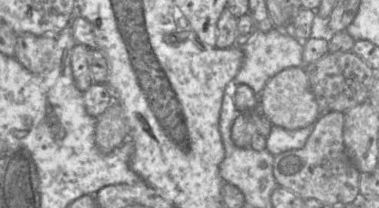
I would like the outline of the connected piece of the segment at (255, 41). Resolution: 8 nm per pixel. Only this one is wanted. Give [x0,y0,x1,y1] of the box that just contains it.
[232,27,304,93]

